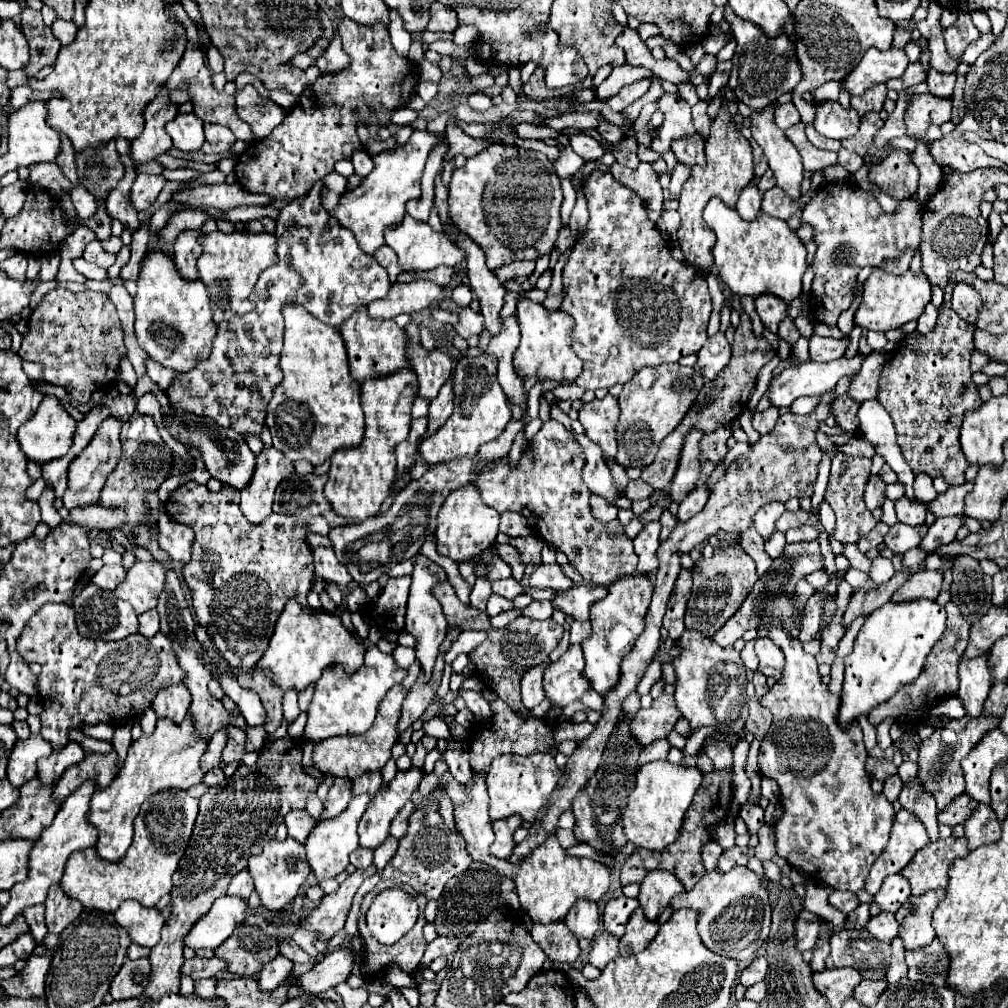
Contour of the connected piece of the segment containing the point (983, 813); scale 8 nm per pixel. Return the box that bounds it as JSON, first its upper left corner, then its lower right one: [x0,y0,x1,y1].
[965,803,1001,849]

